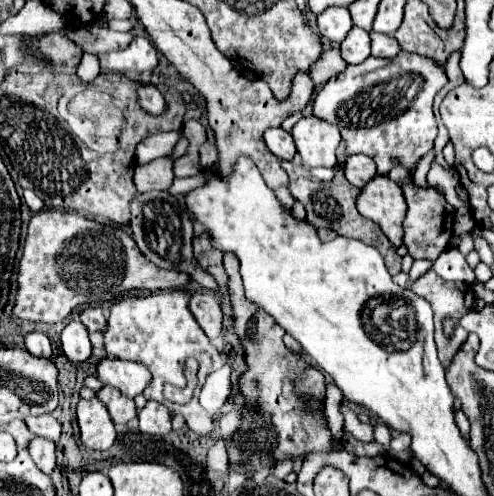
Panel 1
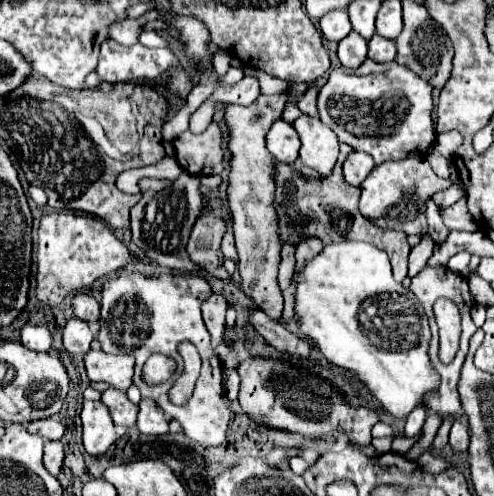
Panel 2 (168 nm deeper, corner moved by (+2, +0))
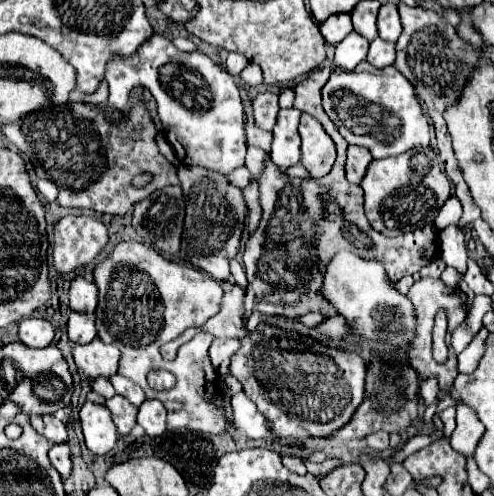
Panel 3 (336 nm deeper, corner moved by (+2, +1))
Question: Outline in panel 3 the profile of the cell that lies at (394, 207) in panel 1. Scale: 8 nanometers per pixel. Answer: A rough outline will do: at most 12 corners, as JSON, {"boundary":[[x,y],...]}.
{"boundary":[[430,147],[372,161],[370,225],[398,237],[450,197]]}

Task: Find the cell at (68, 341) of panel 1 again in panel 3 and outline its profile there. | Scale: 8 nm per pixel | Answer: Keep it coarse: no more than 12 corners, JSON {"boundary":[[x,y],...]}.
{"boundary":[[70,313],[68,339],[86,345],[96,337],[90,315]]}

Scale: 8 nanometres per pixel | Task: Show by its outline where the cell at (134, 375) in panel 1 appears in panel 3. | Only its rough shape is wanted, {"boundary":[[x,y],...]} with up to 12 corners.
{"boundary":[[98,337],[72,355],[90,379],[118,373],[118,347]]}

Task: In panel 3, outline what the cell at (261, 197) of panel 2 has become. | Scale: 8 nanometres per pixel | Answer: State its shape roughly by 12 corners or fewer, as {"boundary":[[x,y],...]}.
{"boundary":[[258,93],[252,101],[254,123],[272,131],[278,95]]}

